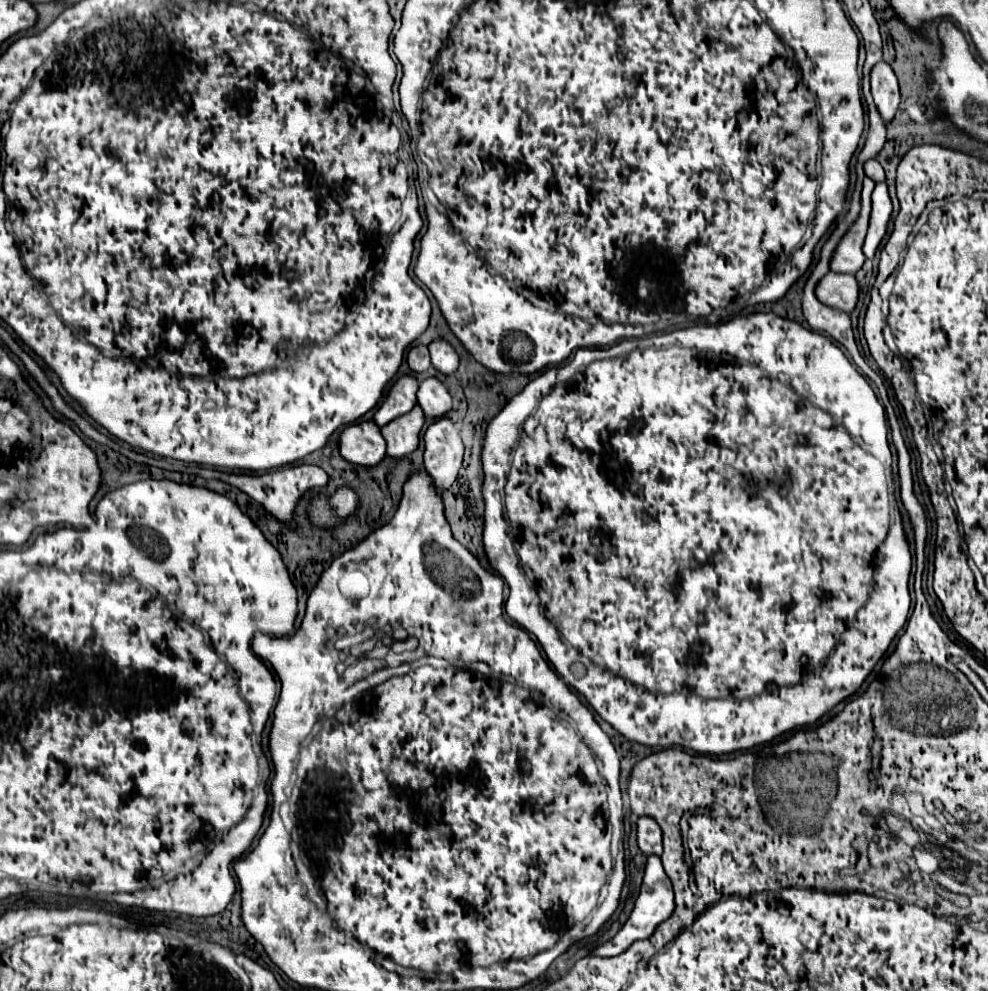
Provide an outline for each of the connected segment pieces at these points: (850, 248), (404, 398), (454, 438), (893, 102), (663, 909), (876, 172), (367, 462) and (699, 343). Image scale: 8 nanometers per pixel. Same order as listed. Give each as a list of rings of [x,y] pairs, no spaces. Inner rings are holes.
[[[871,179],[863,181],[861,211],[859,211],[859,217],[855,219],[855,223],[845,231],[845,235],[837,243],[839,247],[835,247],[835,251],[833,251],[833,257],[831,257],[831,263],[829,263],[829,269],[833,273],[851,273],[853,275],[865,263],[865,255],[863,255],[861,247],[863,247],[863,239],[867,235],[873,187],[875,187],[875,183]]]
[[[405,375],[401,377],[389,391],[389,395],[385,397],[385,401],[381,403],[379,411],[375,413],[373,421],[383,427],[387,423],[391,423],[393,419],[409,413],[415,405],[417,405],[417,399],[415,399],[415,393],[417,393],[417,379],[413,375]]]
[[[447,417],[429,425],[425,433],[425,461],[423,471],[431,477],[433,487],[443,493],[447,491],[459,473],[463,461],[463,441],[459,427]]]
[[[879,61],[871,71],[871,93],[881,119],[885,123],[891,121],[899,109],[899,85],[893,69],[883,61]]]
[[[649,855],[647,859],[647,865],[645,865],[645,875],[643,875],[643,883],[641,883],[641,891],[639,891],[639,897],[635,901],[635,907],[627,919],[627,923],[621,927],[621,931],[609,939],[607,943],[595,947],[591,951],[591,955],[601,955],[601,957],[613,957],[613,955],[619,955],[623,953],[635,939],[647,939],[647,935],[651,935],[651,931],[655,931],[655,927],[669,919],[671,913],[675,909],[675,903],[673,903],[673,887],[671,887],[671,881],[669,877],[665,875],[663,871],[663,865],[661,865],[661,859],[657,855]]]
[[[869,159],[869,161],[865,163],[865,175],[871,177],[873,181],[885,181],[885,171],[883,171],[883,167],[879,165],[877,159]]]
[[[361,421],[345,427],[339,437],[339,453],[345,461],[363,467],[373,467],[381,463],[381,459],[385,457],[381,429],[375,427],[373,421]]]
[[[749,313],[745,317],[735,317],[721,325],[695,325],[695,327],[679,329],[679,331],[673,331],[667,335],[671,335],[671,343],[679,343],[679,345],[663,343],[663,335],[655,335],[655,345],[645,345],[647,337],[641,337],[641,339],[633,339],[633,341],[629,341],[629,339],[619,341],[617,345],[607,347],[607,349],[579,349],[571,363],[543,371],[519,395],[511,397],[511,401],[499,411],[499,415],[487,425],[487,431],[485,431],[485,443],[483,443],[483,455],[481,455],[483,473],[485,473],[485,477],[483,477],[483,499],[485,499],[483,545],[485,545],[485,553],[487,553],[491,567],[509,583],[511,593],[505,603],[507,615],[517,625],[521,625],[525,631],[529,631],[531,635],[537,637],[547,660],[551,661],[551,665],[561,675],[561,679],[569,687],[573,687],[575,691],[585,695],[585,699],[591,703],[591,707],[613,729],[617,729],[629,741],[637,741],[637,743],[643,743],[649,747],[679,745],[685,749],[693,749],[695,753],[721,755],[721,753],[751,749],[755,745],[769,743],[787,731],[813,725],[831,707],[835,707],[839,701],[853,695],[861,687],[861,683],[873,671],[875,663],[883,657],[883,653],[891,645],[897,631],[907,623],[909,607],[911,607],[911,597],[909,597],[909,589],[907,589],[907,581],[909,581],[909,573],[911,573],[911,553],[909,553],[909,545],[905,539],[899,507],[895,501],[895,495],[893,495],[895,487],[893,487],[893,477],[891,477],[891,451],[889,451],[889,443],[887,443],[885,409],[879,403],[879,399],[875,397],[871,385],[865,381],[865,377],[861,377],[857,373],[857,369],[851,365],[851,361],[843,355],[843,351],[837,345],[833,345],[827,337],[823,337],[815,331],[809,331],[809,329],[801,327],[799,323],[783,319],[775,313]],[[743,363],[755,365],[755,367],[747,367]],[[777,475],[779,475],[779,483],[771,485],[771,479]],[[883,491],[885,491],[885,499],[879,497]]]

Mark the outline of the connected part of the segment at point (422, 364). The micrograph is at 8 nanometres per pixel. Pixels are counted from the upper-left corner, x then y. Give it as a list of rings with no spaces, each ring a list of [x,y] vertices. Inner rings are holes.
[[[425,345],[413,347],[407,353],[407,363],[409,363],[409,369],[413,373],[425,373],[431,367],[431,361],[429,361],[429,355],[427,355],[427,347]]]

